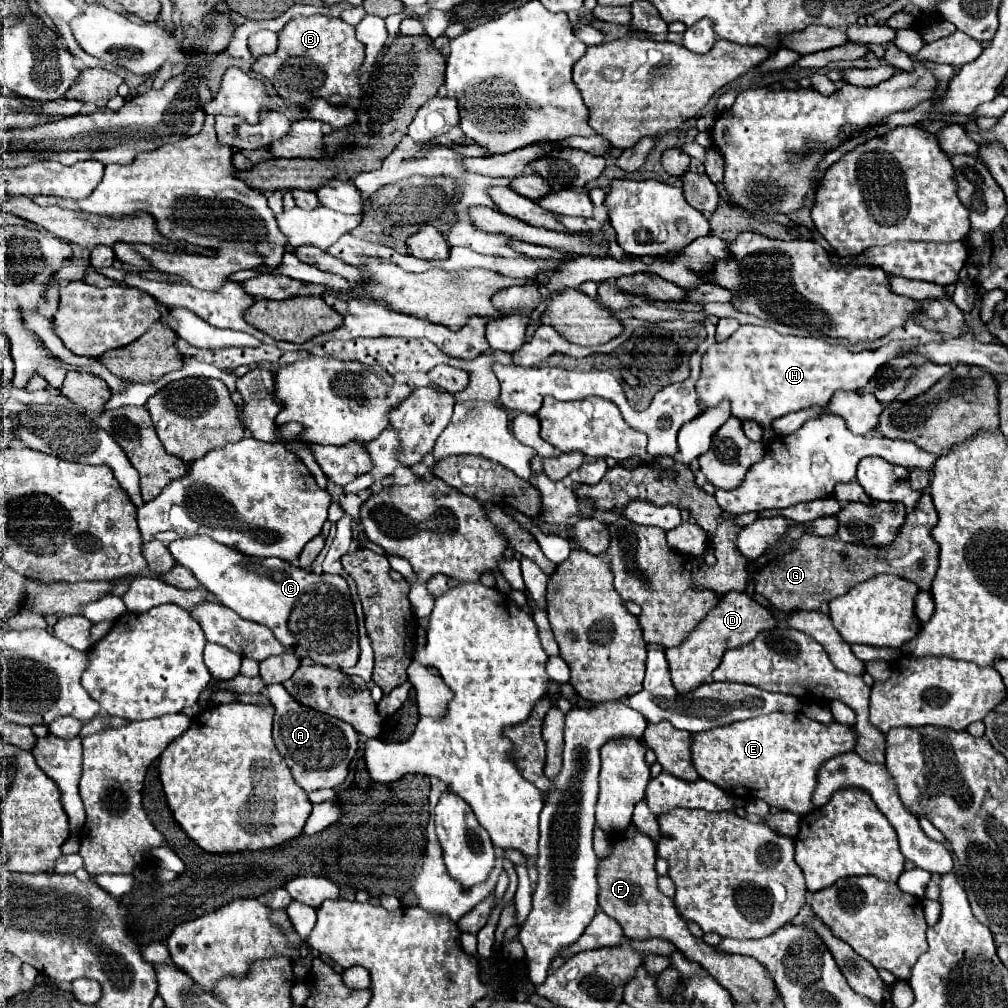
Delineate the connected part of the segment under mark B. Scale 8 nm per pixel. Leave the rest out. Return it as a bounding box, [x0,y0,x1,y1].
[251,14,365,106]

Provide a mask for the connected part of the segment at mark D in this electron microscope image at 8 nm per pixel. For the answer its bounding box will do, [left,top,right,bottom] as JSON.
[665,592,777,692]

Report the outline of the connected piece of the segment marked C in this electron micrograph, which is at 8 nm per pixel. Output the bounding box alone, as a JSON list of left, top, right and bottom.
[167,536,357,668]

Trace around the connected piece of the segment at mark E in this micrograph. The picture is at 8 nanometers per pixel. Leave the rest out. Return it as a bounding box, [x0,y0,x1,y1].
[691,712,855,816]

